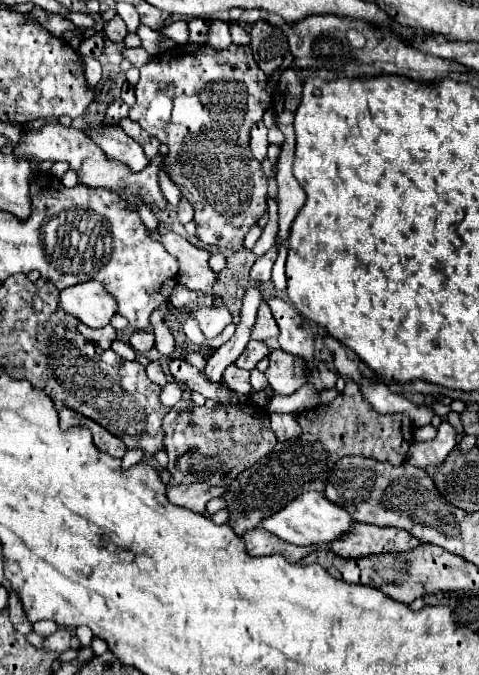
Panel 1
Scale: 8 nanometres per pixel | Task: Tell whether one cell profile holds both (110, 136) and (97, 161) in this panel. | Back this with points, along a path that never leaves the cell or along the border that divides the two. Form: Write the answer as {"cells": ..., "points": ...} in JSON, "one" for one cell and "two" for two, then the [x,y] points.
{"cells":"two","points":[[84,128],[88,137],[91,137],[92,141],[97,143],[98,147],[110,159],[125,163],[130,166],[132,171],[137,172]]}

